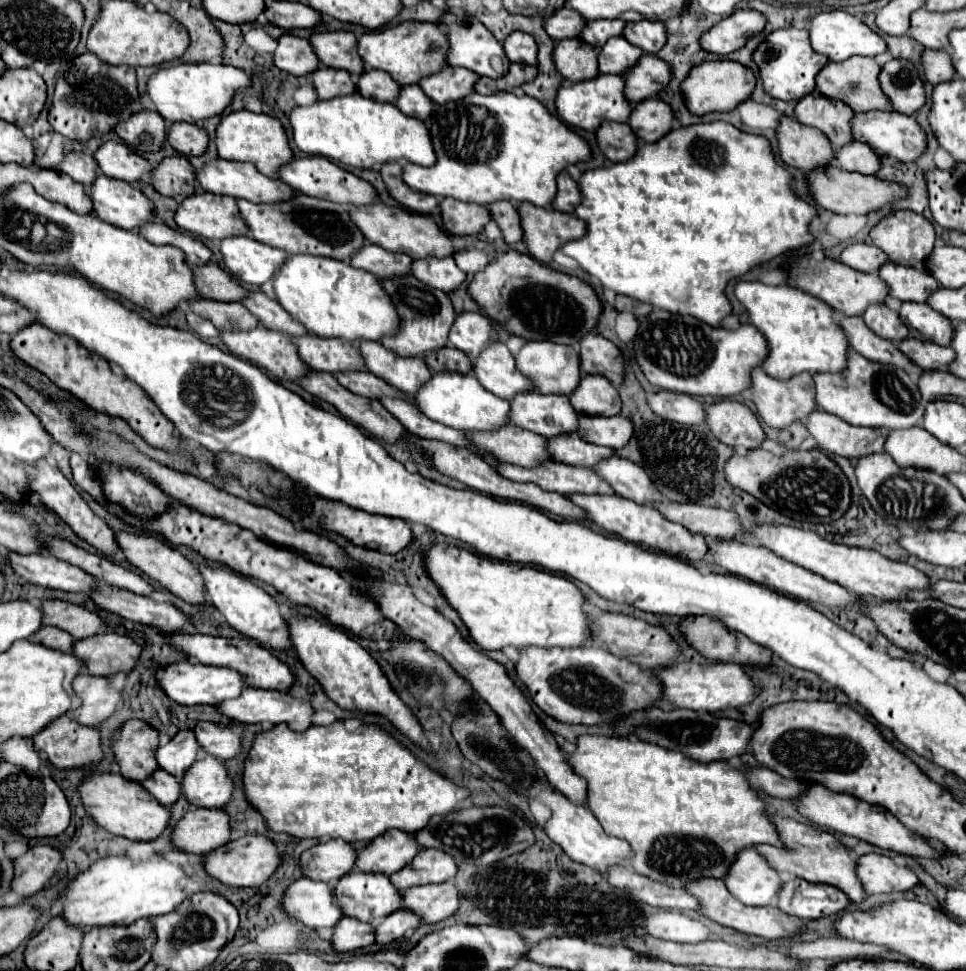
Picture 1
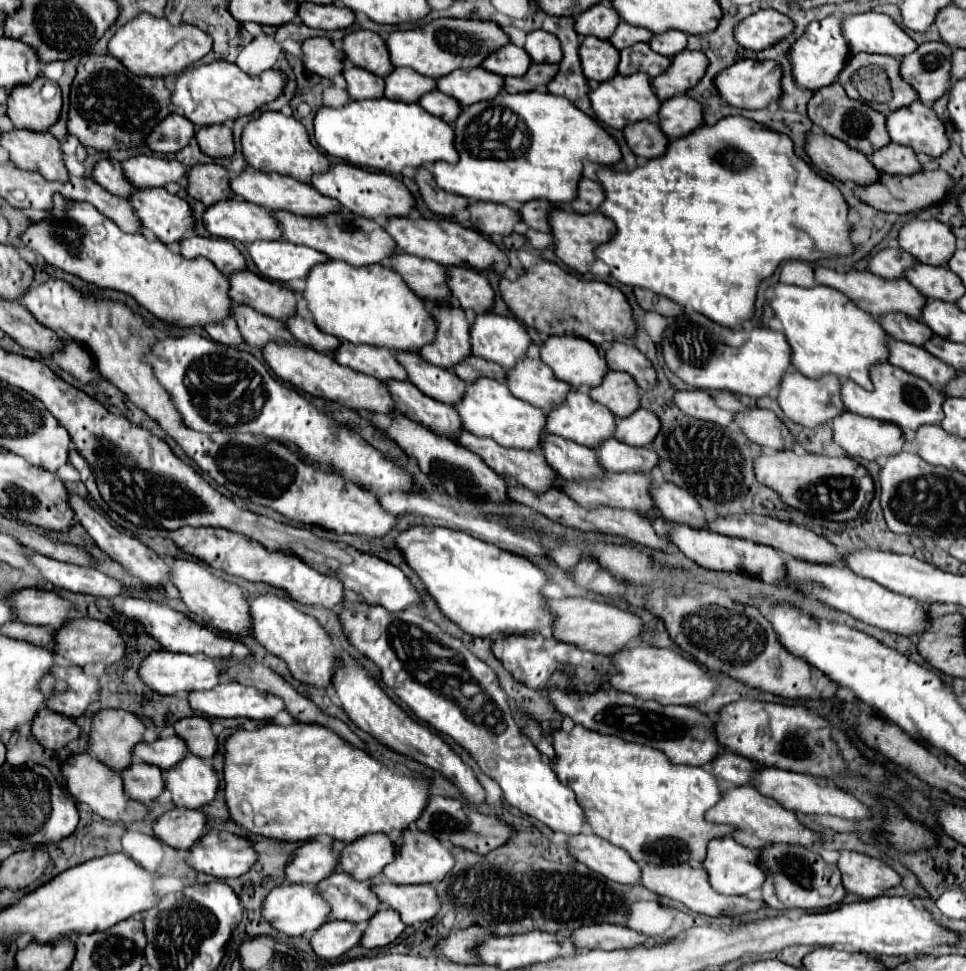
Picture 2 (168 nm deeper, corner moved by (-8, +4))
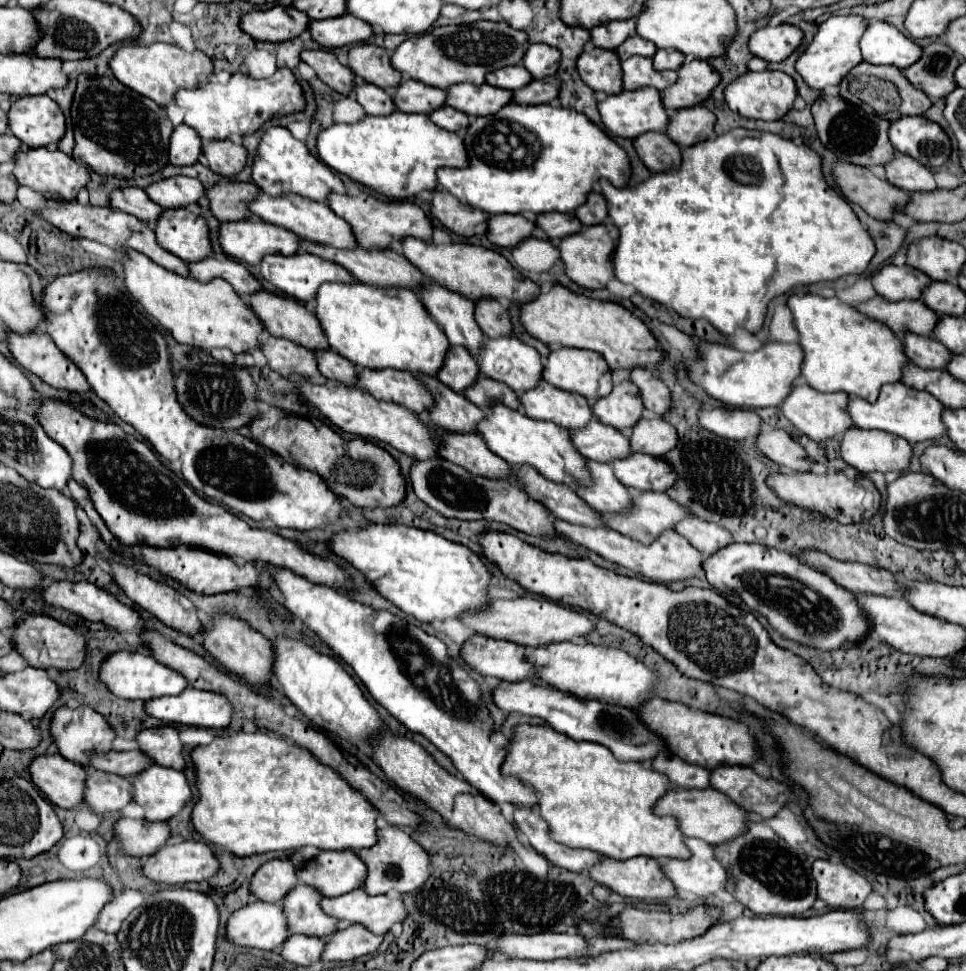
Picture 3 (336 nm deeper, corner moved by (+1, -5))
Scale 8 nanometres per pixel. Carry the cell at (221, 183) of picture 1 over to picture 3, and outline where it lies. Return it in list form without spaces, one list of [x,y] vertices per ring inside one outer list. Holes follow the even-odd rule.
[[[259,193],[253,201],[247,203],[247,207],[253,213],[253,217],[257,217],[261,221],[269,221],[269,223],[279,225],[279,227],[285,227],[285,229],[293,231],[295,235],[299,235],[301,239],[333,245],[339,249],[349,249],[349,247],[357,245],[349,223],[345,219],[337,217],[325,203],[319,203],[319,201],[313,201],[307,197],[299,197],[293,193],[285,193],[285,195],[277,195],[277,197]]]

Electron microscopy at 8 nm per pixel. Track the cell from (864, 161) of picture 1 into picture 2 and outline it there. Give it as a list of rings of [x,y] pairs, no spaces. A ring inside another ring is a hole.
[[[888,144],[886,148],[874,152],[870,156],[874,166],[884,174],[916,174],[922,170],[922,164],[918,162],[918,156],[912,148],[900,146],[900,144]]]

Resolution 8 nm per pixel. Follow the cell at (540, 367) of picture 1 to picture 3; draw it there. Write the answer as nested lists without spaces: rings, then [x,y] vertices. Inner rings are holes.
[[[561,347],[557,351],[551,351],[549,357],[545,359],[543,379],[549,381],[551,385],[563,389],[563,391],[579,393],[589,401],[605,397],[613,389],[611,369],[607,367],[605,359],[601,359],[601,355],[597,355],[595,351],[587,351],[587,349],[563,349]]]

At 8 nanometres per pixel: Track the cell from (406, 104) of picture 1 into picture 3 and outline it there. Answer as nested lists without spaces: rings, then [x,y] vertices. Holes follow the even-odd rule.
[[[439,107],[435,111],[431,111],[427,115],[435,125],[447,129],[447,131],[453,131],[453,133],[465,133],[467,125],[469,125],[469,117],[461,111],[455,111],[453,107]]]

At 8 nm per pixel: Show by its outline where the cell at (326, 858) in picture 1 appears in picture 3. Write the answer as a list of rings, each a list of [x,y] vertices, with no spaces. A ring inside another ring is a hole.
[[[275,859],[257,869],[251,881],[251,891],[261,901],[281,903],[297,883],[297,867],[289,859]]]

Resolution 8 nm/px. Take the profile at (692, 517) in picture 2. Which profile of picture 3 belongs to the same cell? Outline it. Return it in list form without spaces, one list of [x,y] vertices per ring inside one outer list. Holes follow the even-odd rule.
[[[687,515],[675,527],[675,531],[685,537],[701,555],[713,555],[717,549],[731,543],[731,533],[715,523],[707,523],[697,519],[695,515]]]

